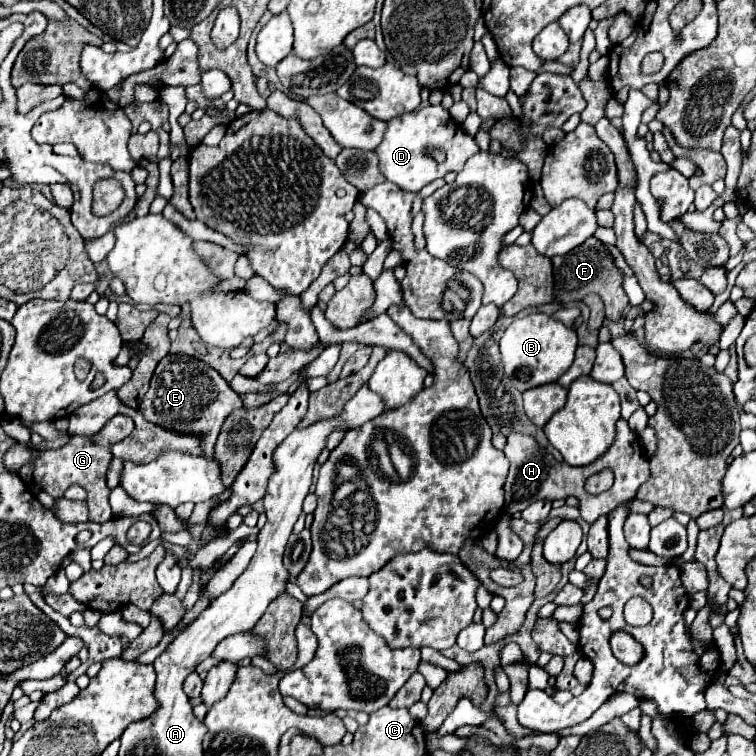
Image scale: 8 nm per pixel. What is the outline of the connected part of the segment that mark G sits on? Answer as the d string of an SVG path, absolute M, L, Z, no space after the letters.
M117 415L113 417L103 431L99 431L93 439L91 437L79 437L79 435L71 435L69 443L57 451L37 451L37 449L27 449L23 445L13 445L5 455L3 455L3 465L7 465L11 471L19 471L21 465L25 465L27 461L31 461L33 455L37 455L35 459L35 483L41 485L51 497L59 499L61 497L61 487L63 485L71 485L77 483L87 491L87 505L89 505L89 519L93 523L103 523L111 519L111 507L109 507L109 489L105 485L105 471L109 467L111 461L111 443L117 443L121 439L125 439L129 433L133 431L133 421L125 415Z

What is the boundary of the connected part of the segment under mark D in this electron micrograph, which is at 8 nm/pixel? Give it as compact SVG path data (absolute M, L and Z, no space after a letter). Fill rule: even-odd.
M427 105L421 111L403 113L403 115L391 119L387 125L387 133L375 153L379 155L379 169L387 181L399 185L403 191L417 193L431 181L441 179L451 171L459 173L463 169L465 161L471 155L475 155L477 151L479 151L479 145L475 143L475 139L471 135L467 135L463 131L463 127L451 119L447 109L443 109L441 105ZM429 145L441 147L447 153L447 159L443 163L433 161L425 153L425 149Z

